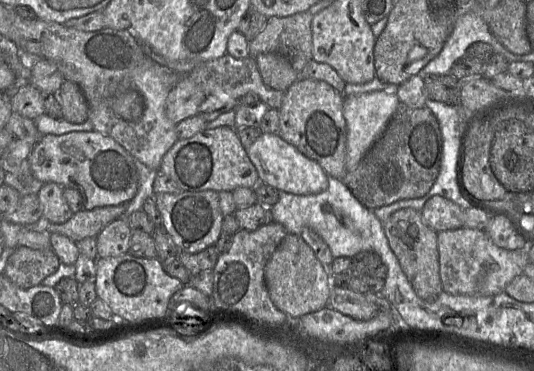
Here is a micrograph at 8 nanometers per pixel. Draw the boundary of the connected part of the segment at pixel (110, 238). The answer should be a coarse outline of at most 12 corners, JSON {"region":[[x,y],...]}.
{"region":[[115,219],[96,236],[98,257],[126,254],[132,229]]}

